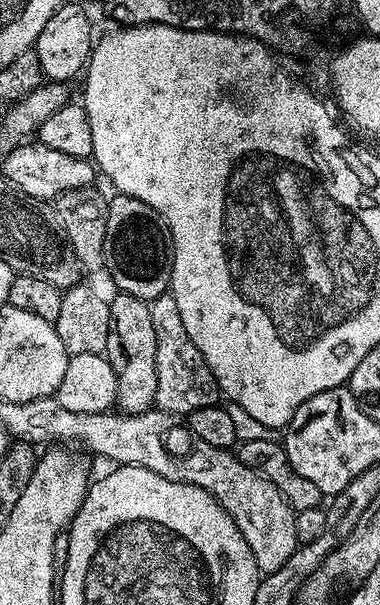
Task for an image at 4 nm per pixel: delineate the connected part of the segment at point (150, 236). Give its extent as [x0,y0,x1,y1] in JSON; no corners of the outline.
[103,195,172,303]

